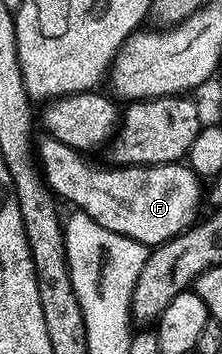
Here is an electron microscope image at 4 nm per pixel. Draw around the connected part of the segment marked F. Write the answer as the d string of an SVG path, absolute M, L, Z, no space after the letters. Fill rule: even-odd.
M40 136L40 140L38 137L34 141L33 152L47 187L60 201L68 200L72 209L84 211L89 218L93 218L98 225L112 231L113 234L127 236L146 246L158 246L187 231L200 219L199 203L205 200L205 188L199 185L202 184L201 177L186 163L94 168L84 153L65 146L65 142L57 142L57 138L52 136Z

